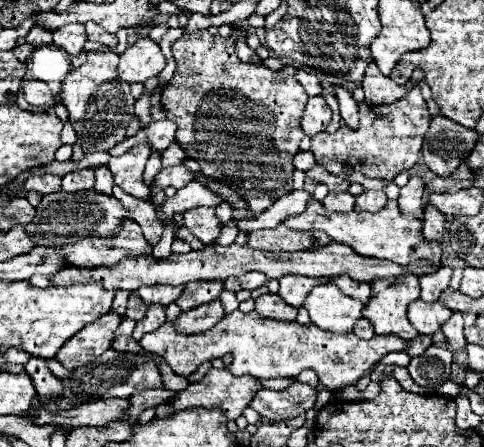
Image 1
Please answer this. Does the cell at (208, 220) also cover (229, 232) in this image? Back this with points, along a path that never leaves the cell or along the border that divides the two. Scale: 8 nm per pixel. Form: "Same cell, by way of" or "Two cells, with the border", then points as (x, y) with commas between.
Two cells, with the border (215, 245), (216, 240), (219, 239), (219, 235), (221, 234), (223, 223)

